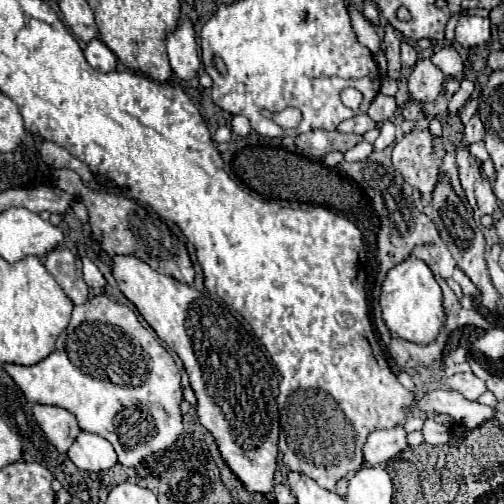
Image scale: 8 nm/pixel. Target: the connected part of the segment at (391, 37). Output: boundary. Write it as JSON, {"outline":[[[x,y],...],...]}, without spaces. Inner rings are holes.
{"outline":[[[386,23],[384,25],[384,47],[386,47],[386,57],[388,57],[388,77],[398,79],[400,75],[400,35],[398,31]]]}

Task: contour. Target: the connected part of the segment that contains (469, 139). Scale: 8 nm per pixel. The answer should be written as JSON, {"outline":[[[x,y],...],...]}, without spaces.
{"outline":[[[474,115],[474,117],[470,119],[470,123],[466,125],[466,129],[464,129],[464,141],[466,141],[468,145],[472,145],[472,143],[478,143],[478,141],[482,141],[482,139],[484,139],[484,127],[482,127],[480,117]]]}

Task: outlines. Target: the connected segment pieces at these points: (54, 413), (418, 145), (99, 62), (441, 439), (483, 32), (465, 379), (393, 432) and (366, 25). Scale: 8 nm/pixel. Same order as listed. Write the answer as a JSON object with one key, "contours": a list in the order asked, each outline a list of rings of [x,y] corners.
{"contours":[[[[34,405],[32,413],[34,413],[36,423],[44,431],[46,439],[60,453],[66,453],[80,433],[76,417],[70,411],[62,407],[54,407],[54,405]]],[[[414,129],[394,143],[392,167],[412,189],[418,189],[424,197],[430,197],[440,179],[442,157],[442,137],[434,137],[430,129]]],[[[92,39],[86,49],[84,49],[84,57],[86,61],[90,63],[92,69],[96,71],[102,71],[102,73],[108,73],[108,71],[114,71],[116,69],[116,55],[100,41],[100,39]]],[[[424,419],[424,427],[422,427],[422,435],[424,435],[424,441],[430,443],[430,445],[440,445],[440,443],[446,443],[450,439],[450,433],[448,433],[448,427],[446,425],[440,425],[436,423],[434,419]]],[[[462,15],[456,25],[456,41],[470,49],[490,41],[490,21],[476,15]]],[[[472,372],[458,373],[446,379],[446,387],[452,391],[460,391],[466,399],[476,399],[486,391],[482,379],[478,379]]],[[[402,427],[372,431],[362,447],[362,455],[364,455],[362,467],[386,465],[392,457],[396,457],[406,447],[408,447],[408,441],[406,441],[406,433]]],[[[356,3],[348,5],[348,13],[352,19],[352,27],[356,31],[356,37],[360,45],[366,45],[372,53],[376,53],[380,49],[381,39],[370,22],[361,14],[360,9],[356,7]]]]}

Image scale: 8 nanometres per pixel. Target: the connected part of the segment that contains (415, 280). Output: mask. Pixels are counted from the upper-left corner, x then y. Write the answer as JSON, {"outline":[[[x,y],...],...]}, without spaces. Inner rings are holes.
{"outline":[[[408,257],[396,267],[392,267],[382,283],[382,293],[380,293],[380,307],[382,307],[382,319],[386,327],[412,343],[430,343],[436,339],[440,327],[444,325],[444,309],[442,309],[442,291],[438,283],[434,281],[434,275],[430,267],[416,259]]]}

